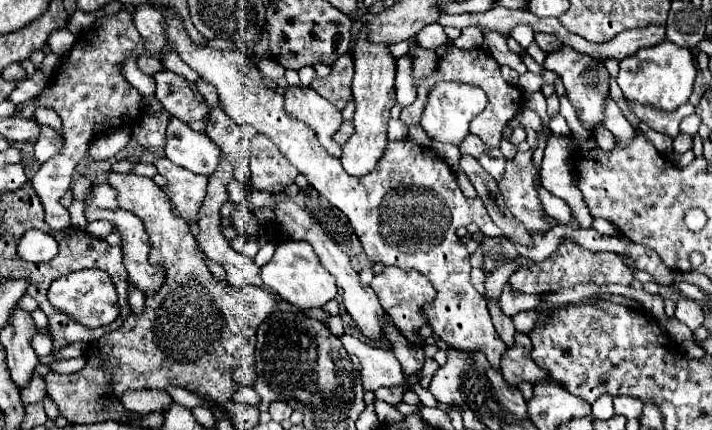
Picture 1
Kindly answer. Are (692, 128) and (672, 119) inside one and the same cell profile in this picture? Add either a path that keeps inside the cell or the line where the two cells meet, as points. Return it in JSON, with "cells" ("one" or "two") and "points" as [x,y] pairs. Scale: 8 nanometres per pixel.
{"cells":"two","points":[[681,133],[681,121],[684,118],[687,118],[688,116],[691,116],[693,113],[695,113]]}

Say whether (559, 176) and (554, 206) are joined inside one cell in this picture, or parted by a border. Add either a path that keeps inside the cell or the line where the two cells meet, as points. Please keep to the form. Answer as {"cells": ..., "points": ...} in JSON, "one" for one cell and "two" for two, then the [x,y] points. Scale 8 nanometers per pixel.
{"cells":"two","points":[[538,174],[541,177],[542,186],[550,194],[566,202],[575,220]]}

